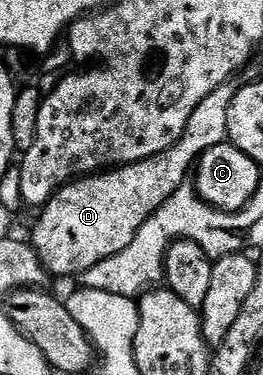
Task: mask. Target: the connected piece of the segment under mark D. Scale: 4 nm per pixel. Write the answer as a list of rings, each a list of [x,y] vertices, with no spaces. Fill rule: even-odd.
[[[222,84],[188,118],[184,134],[168,150],[135,164],[103,170],[66,185],[41,209],[32,243],[40,262],[51,277],[74,276],[86,272],[100,261],[115,256],[136,238],[140,226],[181,184],[187,183],[199,156],[212,146],[227,143],[228,110],[239,85]],[[190,172],[190,173],[189,173]],[[188,175],[188,176],[186,176]]]

